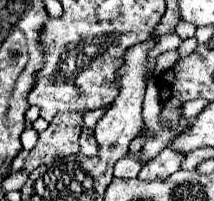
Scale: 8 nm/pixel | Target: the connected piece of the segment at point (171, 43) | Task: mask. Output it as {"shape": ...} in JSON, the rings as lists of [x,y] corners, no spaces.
{"shape":[[[173,30],[173,32],[167,32],[165,36],[159,38],[159,42],[155,44],[155,48],[153,48],[148,55],[148,66],[146,72],[147,79],[149,79],[153,74],[155,58],[157,58],[161,52],[167,52],[167,50],[175,50],[175,48],[179,48],[181,42],[183,42],[183,40],[175,34],[175,30]]]}

